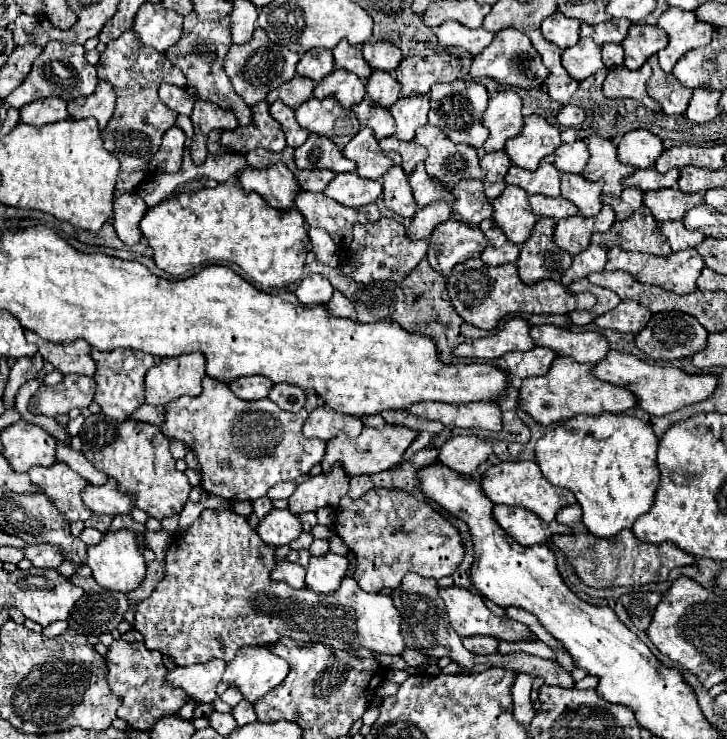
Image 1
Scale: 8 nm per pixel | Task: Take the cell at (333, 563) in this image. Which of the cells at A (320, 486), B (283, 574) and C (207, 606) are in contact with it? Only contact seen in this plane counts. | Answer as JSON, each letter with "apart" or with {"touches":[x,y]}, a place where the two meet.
{"A":"apart","B":{"touches":[304,577]},"C":{"touches":[326,592]}}

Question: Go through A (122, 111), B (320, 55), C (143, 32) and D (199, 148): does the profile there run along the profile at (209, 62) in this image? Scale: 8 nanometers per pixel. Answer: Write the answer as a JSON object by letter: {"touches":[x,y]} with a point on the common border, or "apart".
{"A":{"touches":[177,66]},"B":"apart","C":{"touches":[179,37]},"D":{"touches":[221,108]}}

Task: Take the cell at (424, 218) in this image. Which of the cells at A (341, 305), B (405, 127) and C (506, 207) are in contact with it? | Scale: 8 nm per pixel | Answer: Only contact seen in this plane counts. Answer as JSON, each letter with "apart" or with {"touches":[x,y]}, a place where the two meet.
{"A":"apart","B":"apart","C":"apart"}

